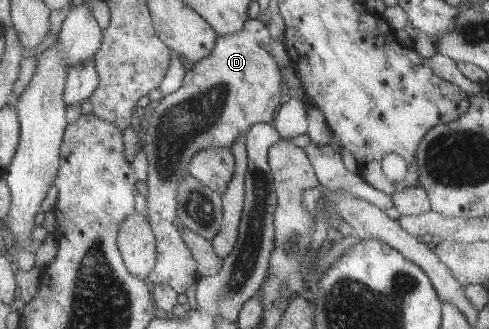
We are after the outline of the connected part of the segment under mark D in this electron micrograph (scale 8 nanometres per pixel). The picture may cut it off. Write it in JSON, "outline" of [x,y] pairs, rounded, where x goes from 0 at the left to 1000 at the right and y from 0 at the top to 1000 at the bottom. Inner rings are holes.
{"outline":[[[509,61],[505,73],[501,73],[501,85],[493,91],[493,97],[485,97],[485,103],[476,103],[476,109],[460,109],[460,116],[446,116],[440,155],[427,176],[419,176],[419,182],[411,182],[407,195],[391,204],[391,213],[382,219],[378,240],[374,243],[374,261],[362,274],[356,286],[335,292],[327,313],[315,328],[315,340],[307,356],[307,368],[297,380],[301,401],[297,404],[294,435],[290,441],[290,456],[297,462],[303,483],[303,532],[299,541],[301,556],[301,650],[303,666],[307,669],[307,681],[311,684],[313,702],[319,711],[319,736],[323,751],[323,778],[321,778],[321,805],[319,815],[305,833],[305,860],[309,869],[315,866],[342,866],[350,869],[358,888],[366,897],[382,894],[382,881],[395,869],[395,860],[401,866],[407,854],[407,830],[405,830],[405,805],[401,796],[401,781],[393,772],[393,760],[387,757],[382,736],[378,736],[374,711],[370,711],[370,669],[366,666],[366,650],[362,650],[362,596],[366,596],[366,553],[382,535],[387,517],[391,511],[391,498],[395,492],[395,480],[411,462],[411,456],[419,456],[419,450],[474,450],[476,438],[481,438],[481,426],[489,419],[489,413],[503,413],[503,407],[517,389],[517,383],[526,377],[558,377],[564,362],[564,347],[571,340],[575,316],[575,286],[585,277],[581,243],[575,225],[575,213],[571,210],[571,195],[564,195],[562,182],[558,182],[558,170],[550,158],[546,158],[544,140],[558,131],[554,122],[554,103],[550,103],[550,91],[546,91],[546,79],[534,70],[530,61]]]}

